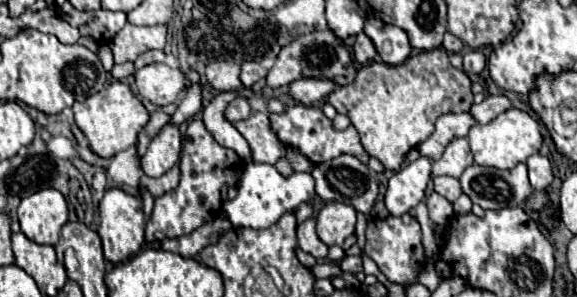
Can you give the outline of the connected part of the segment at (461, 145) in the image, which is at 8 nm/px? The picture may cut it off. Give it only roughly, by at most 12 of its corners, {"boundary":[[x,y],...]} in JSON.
{"boundary":[[455,139],[433,175],[459,177],[473,155],[467,139]]}

